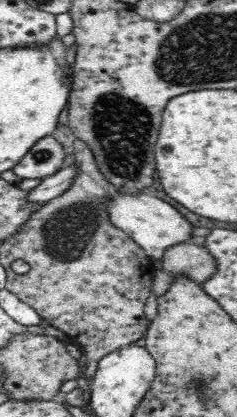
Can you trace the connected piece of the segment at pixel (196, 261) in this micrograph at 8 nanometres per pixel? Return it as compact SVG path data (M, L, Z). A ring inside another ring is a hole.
M182 242L167 247L161 255L163 269L151 277L152 293L162 296L172 285L173 280L186 279L197 284L205 283L214 275L216 264L211 252L191 242Z

